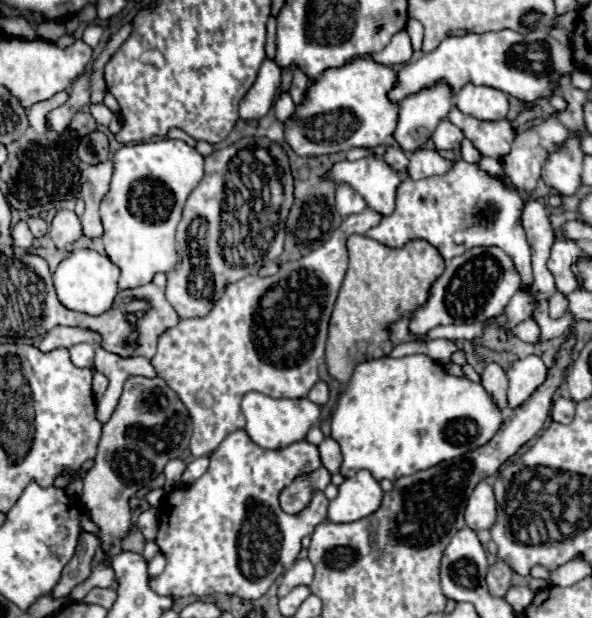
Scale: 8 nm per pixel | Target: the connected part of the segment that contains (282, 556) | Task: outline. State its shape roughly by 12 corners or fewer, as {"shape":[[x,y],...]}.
{"shape":[[234,431],[166,495],[158,595],[260,599],[326,521],[318,447]]}

